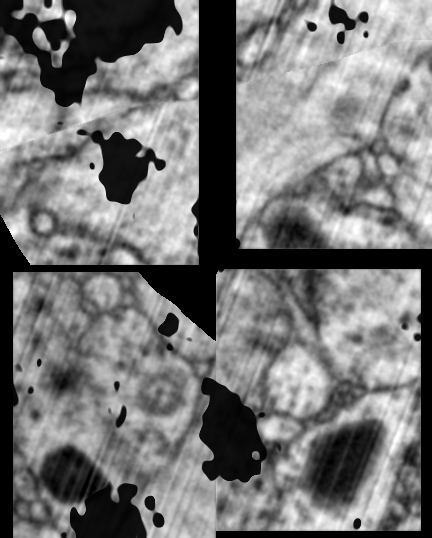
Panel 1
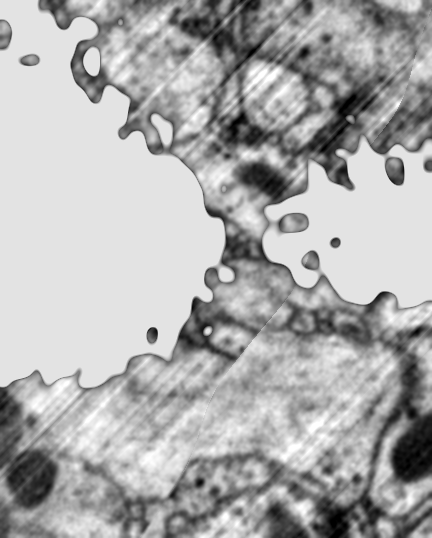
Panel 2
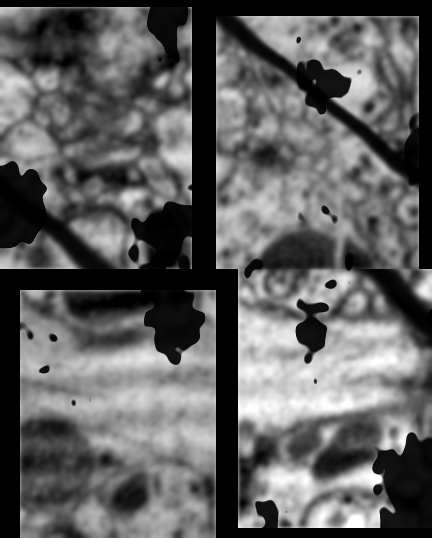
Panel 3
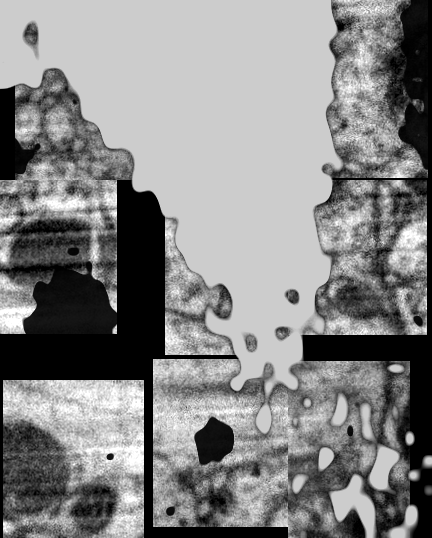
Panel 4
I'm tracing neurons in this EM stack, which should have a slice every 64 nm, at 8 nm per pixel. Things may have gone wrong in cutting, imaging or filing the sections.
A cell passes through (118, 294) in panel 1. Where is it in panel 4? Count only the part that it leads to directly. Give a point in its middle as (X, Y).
(22, 125)

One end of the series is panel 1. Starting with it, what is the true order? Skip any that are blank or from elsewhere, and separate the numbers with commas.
1, 2, 4, 3

